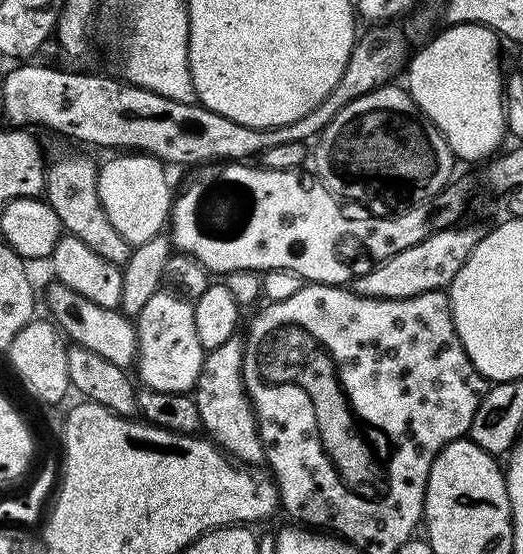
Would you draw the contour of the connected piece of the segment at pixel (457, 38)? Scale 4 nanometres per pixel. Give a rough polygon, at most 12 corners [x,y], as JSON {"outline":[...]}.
{"outline":[[447,25],[405,88],[460,162],[507,133],[501,38]]}

